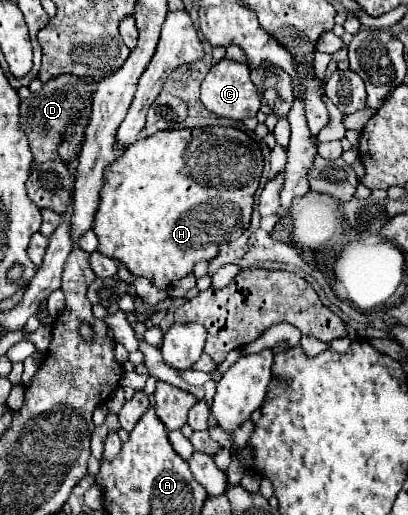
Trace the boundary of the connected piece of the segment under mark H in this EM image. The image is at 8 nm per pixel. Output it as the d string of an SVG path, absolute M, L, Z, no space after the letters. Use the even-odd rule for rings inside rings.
M194 127L194 129L166 129L166 131L158 131L156 135L150 135L146 139L136 141L132 147L128 147L128 151L124 151L124 155L120 155L112 167L108 167L106 171L106 183L100 191L100 205L98 205L98 213L96 213L96 221L94 221L94 233L98 235L100 247L98 251L118 259L120 263L124 263L134 275L142 275L148 277L156 287L168 287L170 283L186 277L192 267L198 261L212 261L218 255L218 247L222 243L228 243L232 239L238 239L242 235L242 231L248 229L250 219L252 219L252 205L254 205L254 193L258 189L260 177L262 177L262 169L264 169L264 155L262 155L262 147L258 141L254 141L252 135L248 135L246 131L238 129L238 127Z

